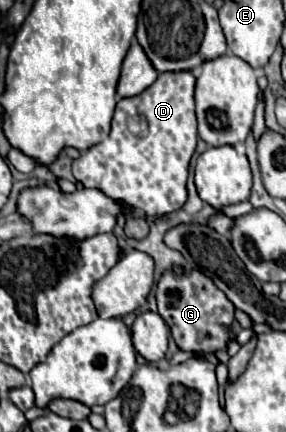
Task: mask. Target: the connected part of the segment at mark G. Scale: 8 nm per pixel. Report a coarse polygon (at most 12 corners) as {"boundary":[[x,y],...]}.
{"boundary":[[182,267],[156,283],[158,313],[180,351],[228,347],[236,307]]}

